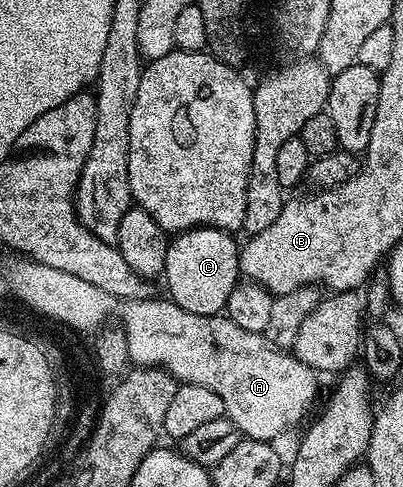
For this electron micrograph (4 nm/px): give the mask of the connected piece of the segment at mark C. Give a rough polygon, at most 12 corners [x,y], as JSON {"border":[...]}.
{"border":[[196,226],[170,239],[163,274],[185,312],[222,315],[240,243]]}

